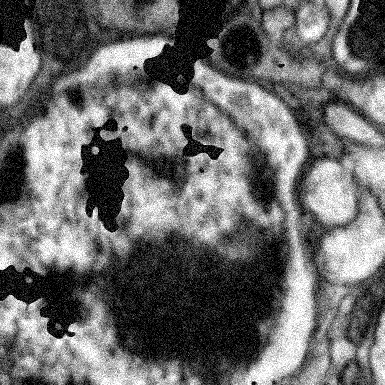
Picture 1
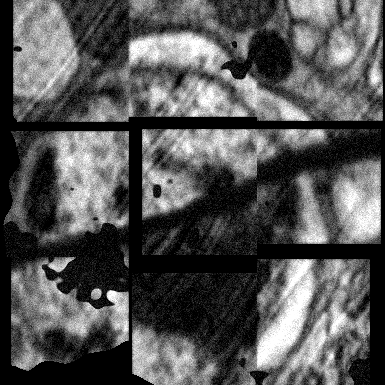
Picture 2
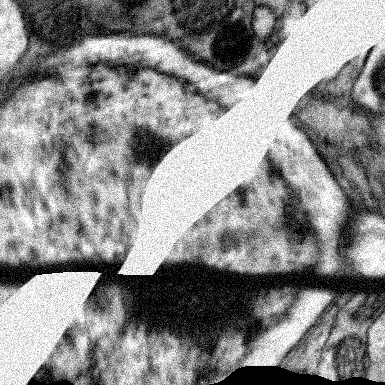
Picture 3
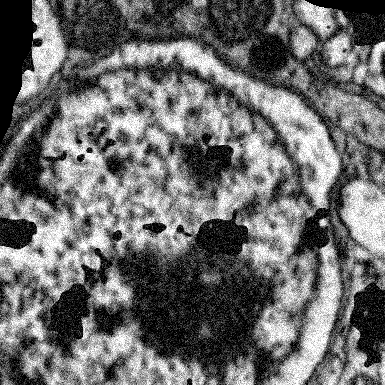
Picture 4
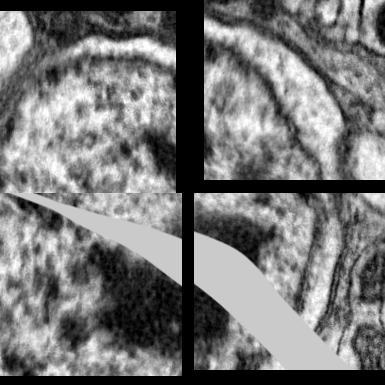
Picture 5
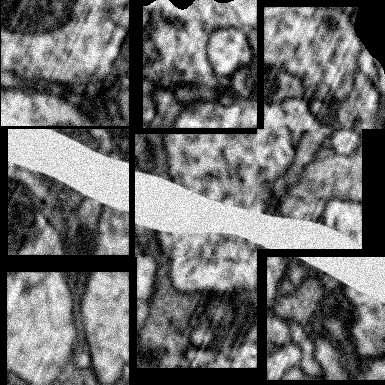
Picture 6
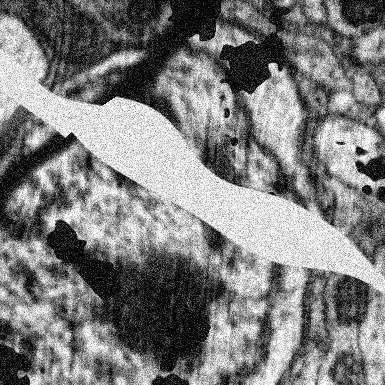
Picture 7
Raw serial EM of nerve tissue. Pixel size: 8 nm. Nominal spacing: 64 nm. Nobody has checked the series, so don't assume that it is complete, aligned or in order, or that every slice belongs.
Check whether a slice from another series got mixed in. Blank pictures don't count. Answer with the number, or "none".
6

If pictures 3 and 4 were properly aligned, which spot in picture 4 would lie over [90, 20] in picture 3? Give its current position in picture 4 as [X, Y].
[129, 27]

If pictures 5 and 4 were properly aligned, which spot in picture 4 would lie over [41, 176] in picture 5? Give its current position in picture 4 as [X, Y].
[80, 166]

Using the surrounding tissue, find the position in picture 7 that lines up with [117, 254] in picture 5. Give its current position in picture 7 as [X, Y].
[95, 252]

